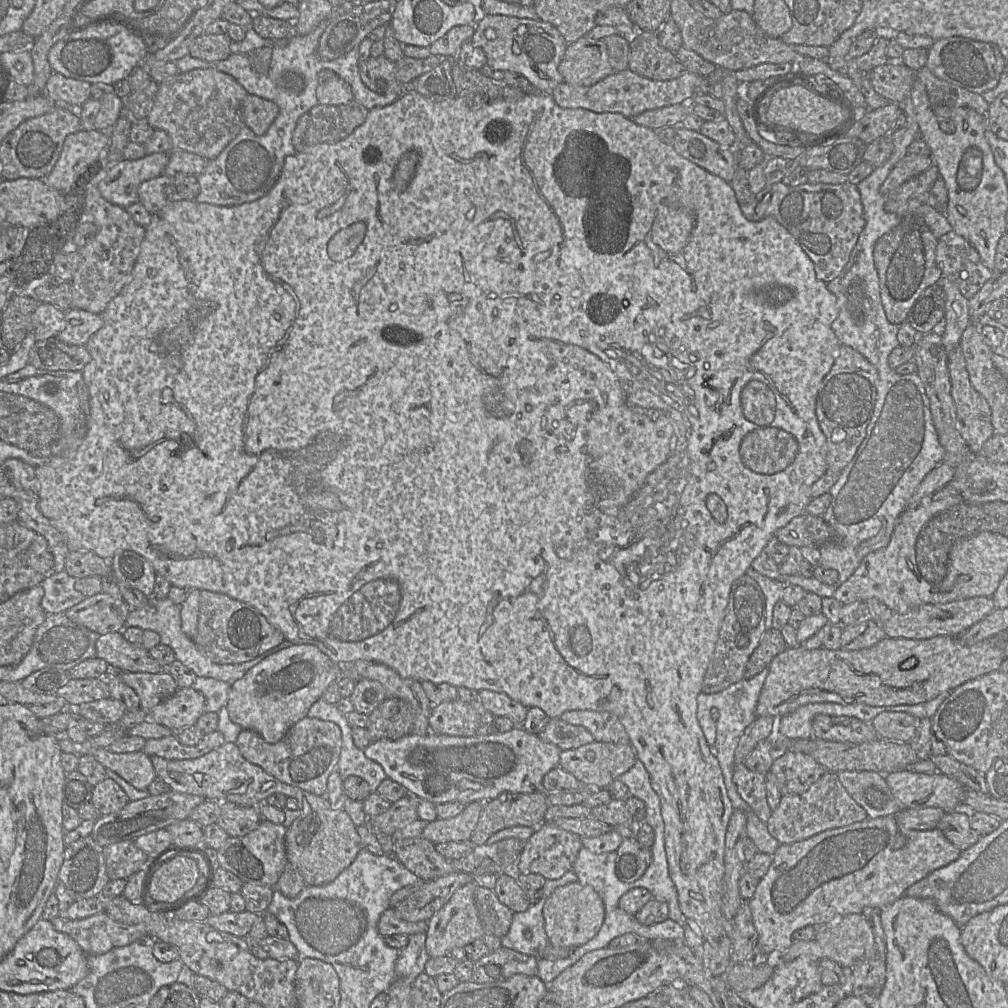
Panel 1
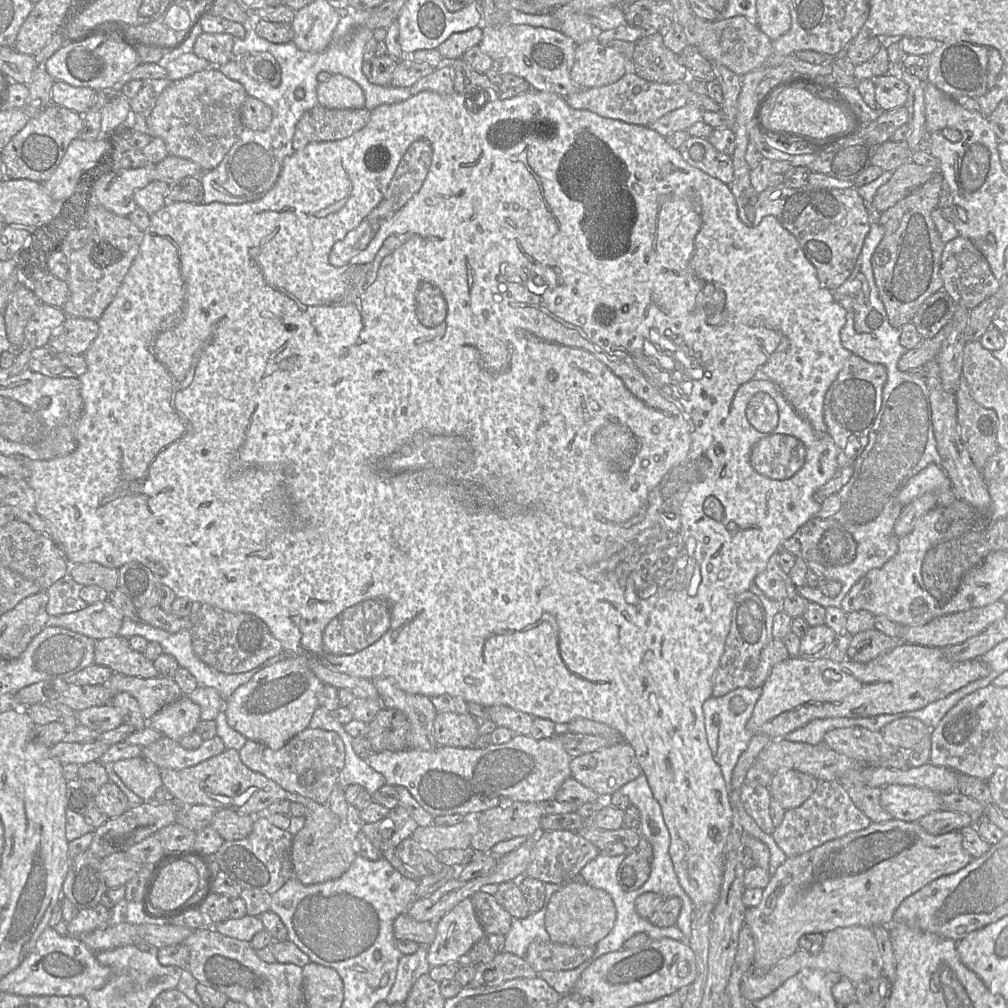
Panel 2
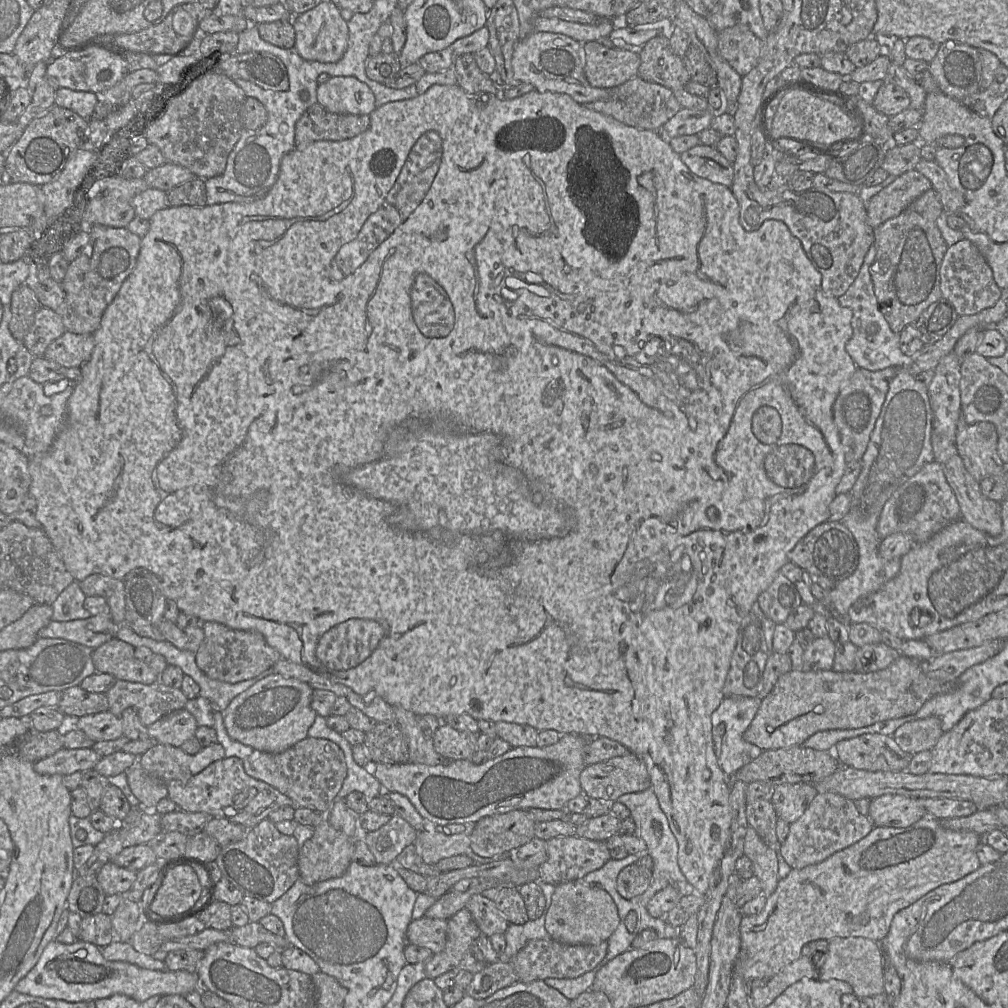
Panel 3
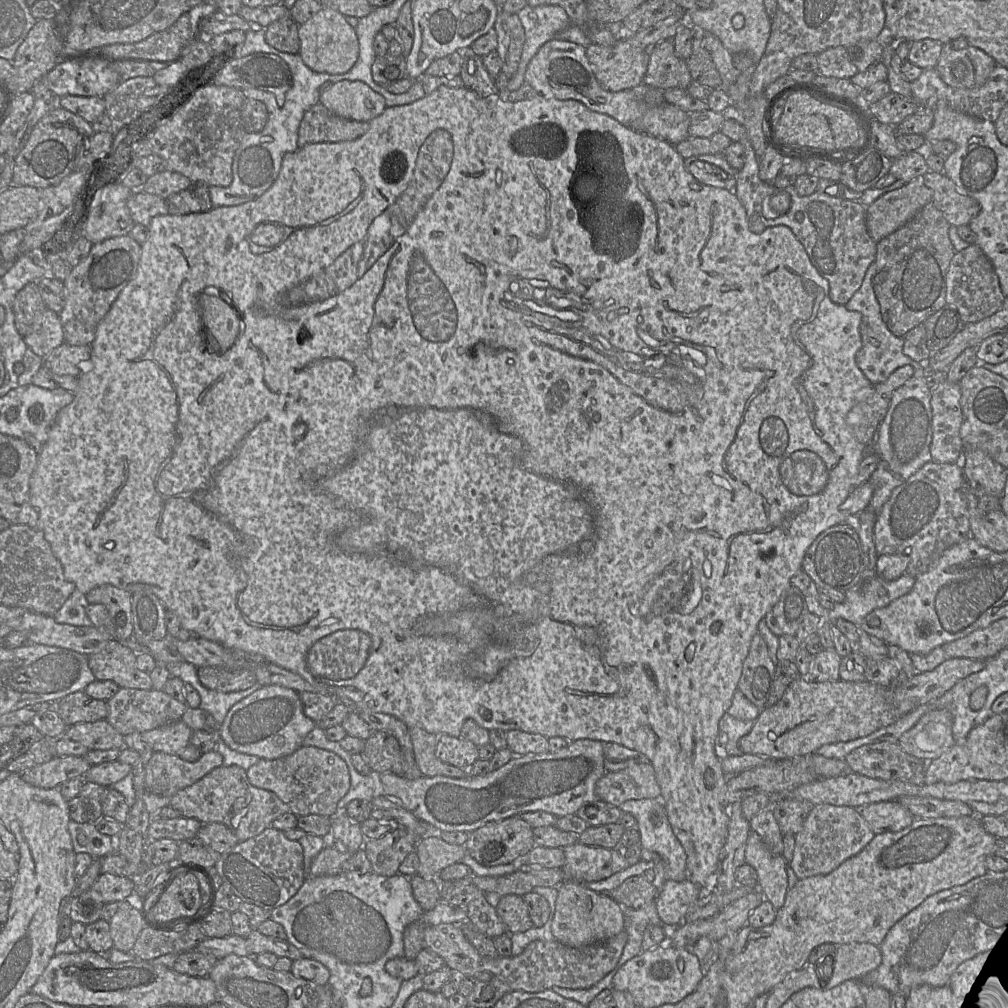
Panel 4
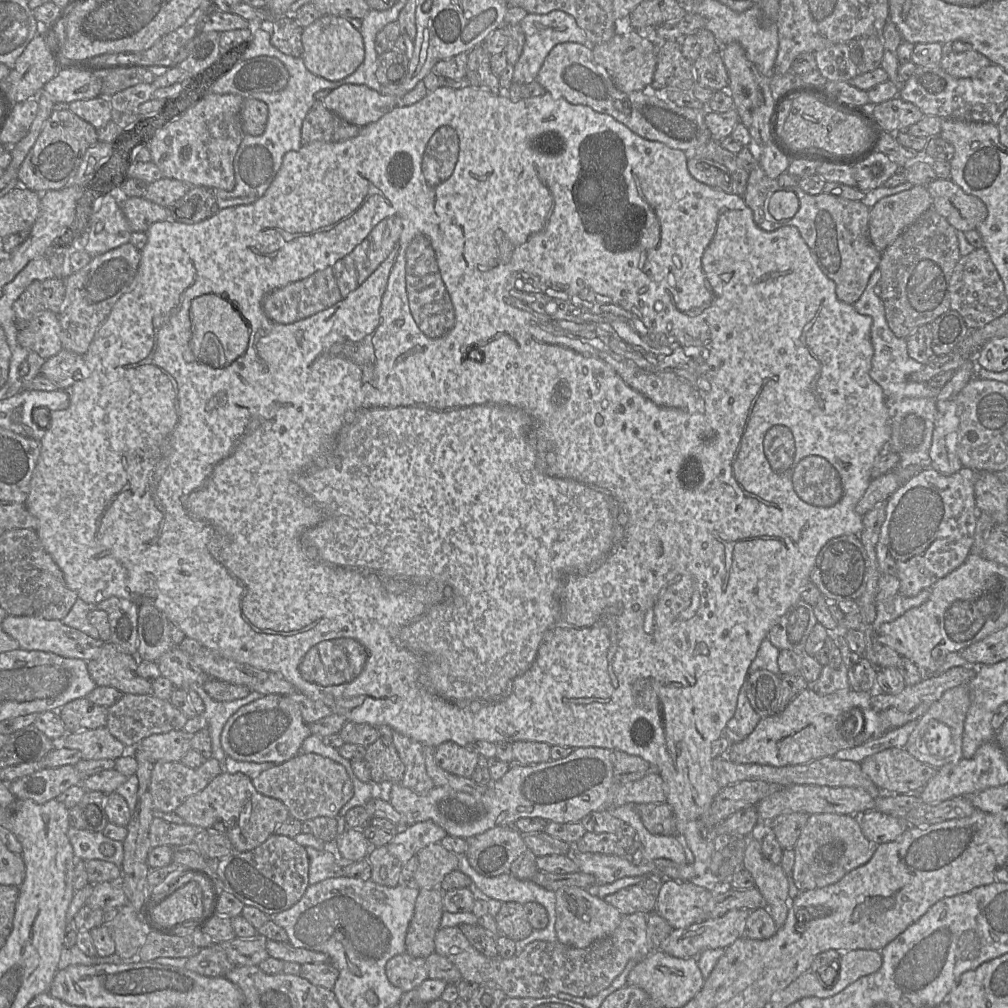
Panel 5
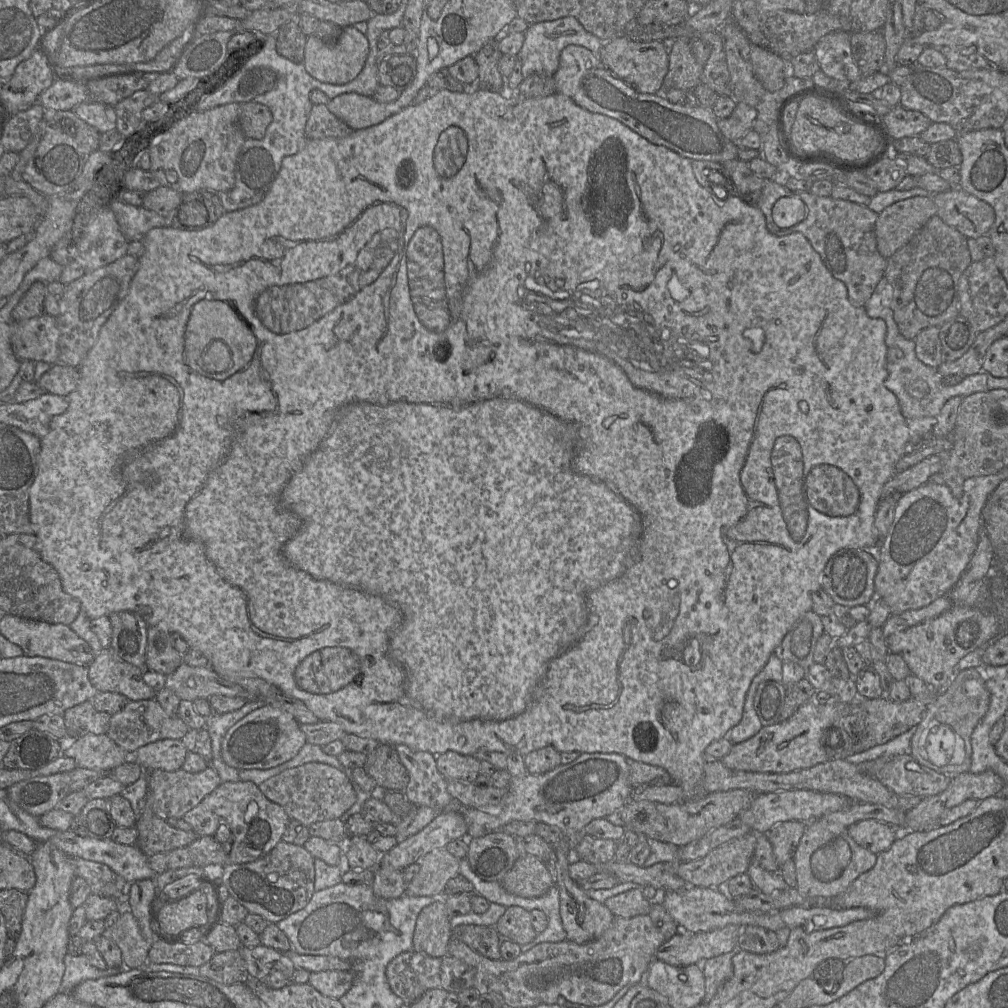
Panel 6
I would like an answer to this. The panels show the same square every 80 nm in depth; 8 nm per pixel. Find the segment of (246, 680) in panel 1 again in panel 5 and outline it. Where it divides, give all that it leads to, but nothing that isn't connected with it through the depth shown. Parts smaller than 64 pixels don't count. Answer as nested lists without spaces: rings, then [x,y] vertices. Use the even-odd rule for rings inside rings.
[[[270,694],[239,708],[228,719],[221,733],[221,745],[226,756],[237,761],[280,764],[300,753],[304,740],[310,735],[309,725],[302,719],[299,706],[289,697]]]

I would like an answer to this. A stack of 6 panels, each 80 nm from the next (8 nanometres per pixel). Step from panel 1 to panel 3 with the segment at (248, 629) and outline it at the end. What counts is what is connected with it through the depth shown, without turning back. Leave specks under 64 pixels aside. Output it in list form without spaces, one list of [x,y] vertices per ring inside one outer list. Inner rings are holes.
[[[204,622],[201,627],[204,639],[195,653],[195,659],[198,668],[211,679],[231,684],[249,680],[259,676],[282,658],[260,633],[235,630],[217,622]]]

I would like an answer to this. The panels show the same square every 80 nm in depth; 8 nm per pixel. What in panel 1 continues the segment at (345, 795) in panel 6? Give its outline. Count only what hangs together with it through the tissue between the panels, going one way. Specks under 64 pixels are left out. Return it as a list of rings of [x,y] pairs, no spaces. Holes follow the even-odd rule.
[[[304,717],[295,723],[277,743],[266,742],[259,734],[242,729],[235,742],[241,755],[277,780],[316,796],[326,796],[328,778],[338,770],[342,738],[333,722]]]

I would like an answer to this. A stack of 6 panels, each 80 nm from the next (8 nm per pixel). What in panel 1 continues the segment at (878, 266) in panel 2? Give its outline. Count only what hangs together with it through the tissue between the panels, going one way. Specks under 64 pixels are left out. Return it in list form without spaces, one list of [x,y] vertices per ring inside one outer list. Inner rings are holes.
[[[933,164],[886,197],[885,210],[897,214],[900,222],[877,241],[874,247],[874,263],[879,276],[880,297],[886,318],[898,326],[907,321],[908,313],[921,293],[927,287],[938,283],[942,277],[942,271],[936,262],[938,239],[918,214],[918,208],[923,204],[922,195],[931,190],[939,175],[939,169]]]

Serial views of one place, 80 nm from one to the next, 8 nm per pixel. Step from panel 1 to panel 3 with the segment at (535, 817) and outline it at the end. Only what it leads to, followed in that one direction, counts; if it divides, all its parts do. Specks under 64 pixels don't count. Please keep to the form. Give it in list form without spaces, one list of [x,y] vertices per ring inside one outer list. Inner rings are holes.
[[[529,810],[484,817],[470,828],[470,852],[483,858],[514,852],[535,837],[535,826]]]

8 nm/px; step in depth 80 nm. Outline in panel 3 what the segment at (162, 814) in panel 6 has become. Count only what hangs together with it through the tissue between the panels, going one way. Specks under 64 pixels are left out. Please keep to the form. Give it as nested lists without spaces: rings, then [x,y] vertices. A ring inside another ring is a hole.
[[[218,742],[202,748],[195,755],[185,753],[181,747],[174,747],[171,745],[158,743],[142,754],[138,758],[138,761],[148,775],[167,784],[172,780],[187,781],[192,776],[200,773],[213,762],[222,760],[225,757],[225,750]]]

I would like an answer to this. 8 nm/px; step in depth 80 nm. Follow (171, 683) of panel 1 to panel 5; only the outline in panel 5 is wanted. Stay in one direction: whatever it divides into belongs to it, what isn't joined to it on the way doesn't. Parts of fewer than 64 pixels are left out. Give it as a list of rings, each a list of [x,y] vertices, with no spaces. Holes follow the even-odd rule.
[[[124,694],[113,706],[108,708],[106,728],[128,750],[137,747],[144,738],[155,734],[183,730],[187,718],[170,701],[152,695]]]

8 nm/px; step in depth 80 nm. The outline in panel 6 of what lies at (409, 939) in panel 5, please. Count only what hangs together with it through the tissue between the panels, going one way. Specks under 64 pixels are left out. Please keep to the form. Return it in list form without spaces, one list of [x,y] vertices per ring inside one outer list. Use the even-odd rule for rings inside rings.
[[[439,898],[419,913],[413,934],[413,950],[442,958],[448,954],[452,933],[445,902]]]

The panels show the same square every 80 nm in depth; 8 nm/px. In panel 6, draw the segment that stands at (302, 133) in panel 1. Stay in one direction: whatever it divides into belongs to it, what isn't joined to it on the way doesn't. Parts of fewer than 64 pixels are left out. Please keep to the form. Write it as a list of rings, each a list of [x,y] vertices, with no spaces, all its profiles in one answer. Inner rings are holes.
[[[325,104],[313,105],[305,126],[306,140],[342,138],[353,132]]]

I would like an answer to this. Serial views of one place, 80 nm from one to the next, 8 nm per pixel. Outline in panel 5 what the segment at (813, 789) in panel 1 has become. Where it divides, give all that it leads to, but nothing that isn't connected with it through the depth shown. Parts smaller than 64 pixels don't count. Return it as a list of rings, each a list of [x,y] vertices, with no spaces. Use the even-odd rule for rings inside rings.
[[[835,813],[809,815],[794,847],[795,860],[792,871],[794,883],[799,891],[814,890],[832,885],[850,871],[866,864],[872,858],[876,846],[863,835],[857,815]],[[831,843],[841,843],[843,852],[837,861],[827,863],[822,860],[820,849]]]

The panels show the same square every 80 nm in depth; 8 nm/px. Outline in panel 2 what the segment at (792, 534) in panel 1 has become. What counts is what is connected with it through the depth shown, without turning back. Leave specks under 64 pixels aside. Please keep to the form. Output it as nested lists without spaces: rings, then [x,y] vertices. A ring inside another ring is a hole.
[[[818,516],[802,525],[782,547],[795,557],[823,566],[847,565],[857,552],[854,538],[838,521]]]

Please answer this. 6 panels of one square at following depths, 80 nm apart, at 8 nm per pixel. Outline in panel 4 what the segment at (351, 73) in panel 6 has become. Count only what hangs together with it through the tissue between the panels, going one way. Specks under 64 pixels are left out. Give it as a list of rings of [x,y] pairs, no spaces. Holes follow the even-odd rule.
[[[323,6],[305,23],[299,25],[299,54],[311,70],[327,74],[344,74],[351,70],[359,57],[359,41],[355,28],[337,10]]]

